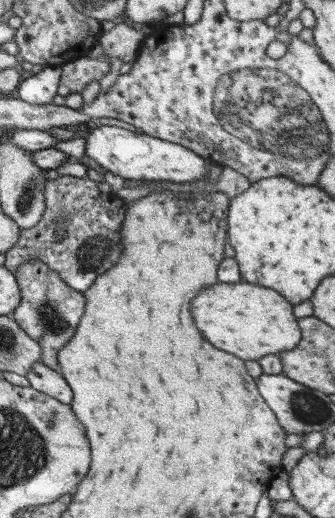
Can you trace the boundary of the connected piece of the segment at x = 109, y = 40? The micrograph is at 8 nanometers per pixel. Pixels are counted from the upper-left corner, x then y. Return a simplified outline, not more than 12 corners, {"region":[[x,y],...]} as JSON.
{"region":[[118,20],[97,41],[108,57],[132,63],[144,37]]}

